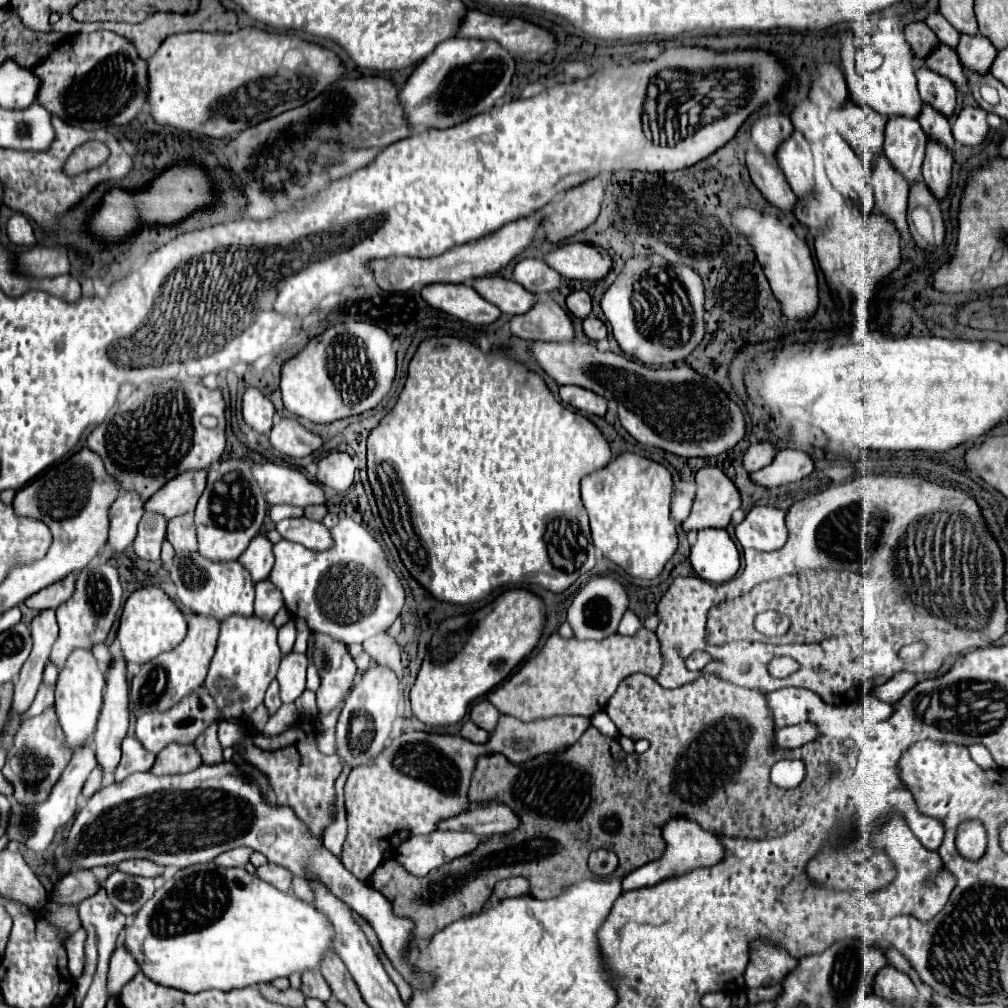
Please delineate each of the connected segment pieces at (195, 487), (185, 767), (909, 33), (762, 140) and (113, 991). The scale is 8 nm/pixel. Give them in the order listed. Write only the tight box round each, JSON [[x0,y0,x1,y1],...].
[[144,472,206,520],[150,744,202,774],[904,22,938,58],[752,114,794,158],[108,942,138,998]]

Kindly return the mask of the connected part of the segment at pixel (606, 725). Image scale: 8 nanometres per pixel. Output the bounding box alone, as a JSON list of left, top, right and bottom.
[592,712,618,738]

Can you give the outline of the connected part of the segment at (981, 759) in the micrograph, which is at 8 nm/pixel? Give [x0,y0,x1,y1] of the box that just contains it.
[968,746,998,770]

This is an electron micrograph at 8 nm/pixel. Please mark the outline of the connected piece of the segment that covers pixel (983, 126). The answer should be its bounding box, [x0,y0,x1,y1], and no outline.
[952,106,988,146]

